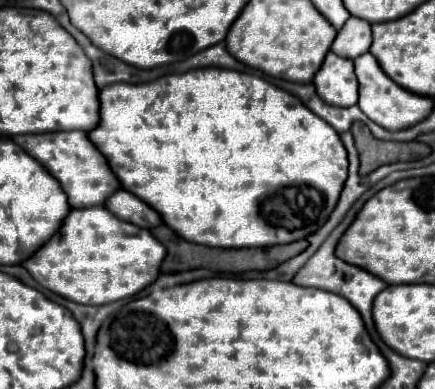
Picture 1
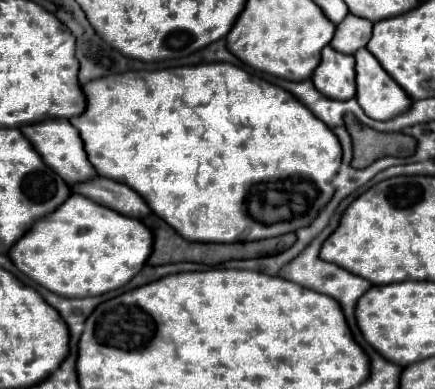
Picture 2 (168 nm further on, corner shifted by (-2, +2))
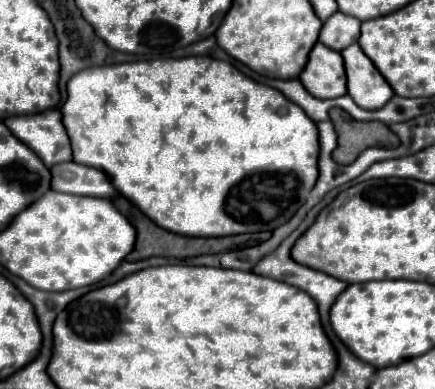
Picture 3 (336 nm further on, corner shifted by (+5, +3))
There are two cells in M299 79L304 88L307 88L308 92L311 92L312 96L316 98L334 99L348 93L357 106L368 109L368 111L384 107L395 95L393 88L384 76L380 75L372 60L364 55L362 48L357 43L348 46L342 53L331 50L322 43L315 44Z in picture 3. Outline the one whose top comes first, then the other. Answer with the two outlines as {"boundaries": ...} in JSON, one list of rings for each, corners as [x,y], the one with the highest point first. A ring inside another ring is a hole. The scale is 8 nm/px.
{"boundaries":[[[[322,43],[312,47],[308,63],[299,79],[304,88],[316,98],[334,99],[347,93],[344,59],[340,52]]],[[[354,43],[341,53],[347,76],[347,93],[363,109],[375,111],[395,95],[393,88],[376,65],[364,55],[359,44]]]]}

